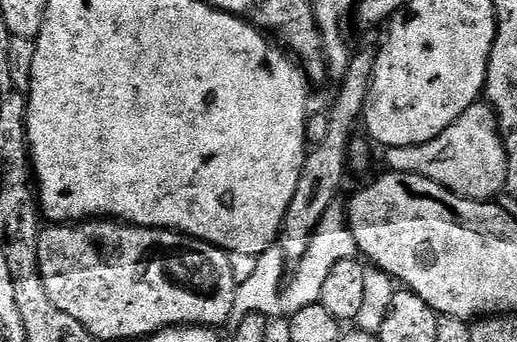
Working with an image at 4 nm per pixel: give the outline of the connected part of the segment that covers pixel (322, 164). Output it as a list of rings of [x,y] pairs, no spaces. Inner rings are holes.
[[[339,85],[338,94],[328,114],[326,132],[322,142],[307,153],[303,168],[299,174],[298,186],[295,187],[294,196],[283,218],[280,229],[278,245],[283,250],[285,261],[296,266],[303,259],[309,246],[315,227],[335,201],[335,196],[348,168],[348,90],[346,85]]]

